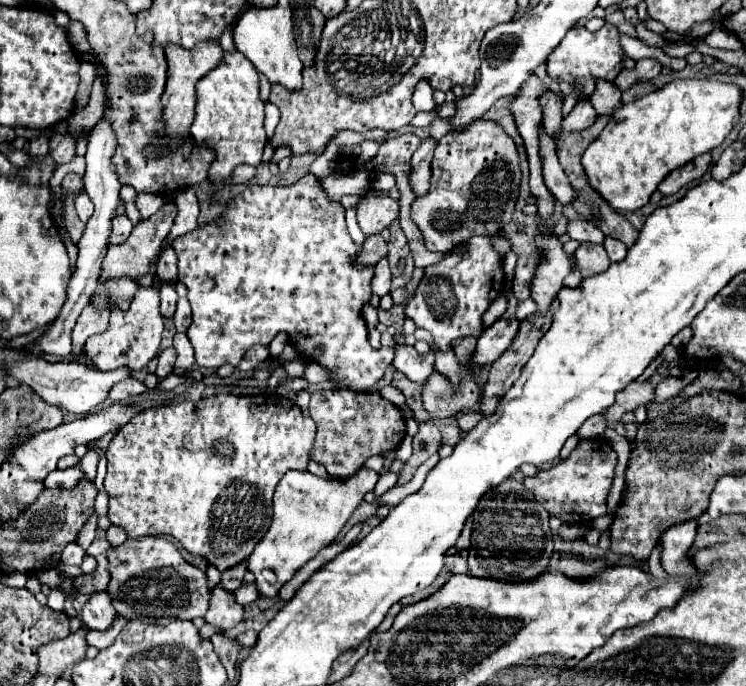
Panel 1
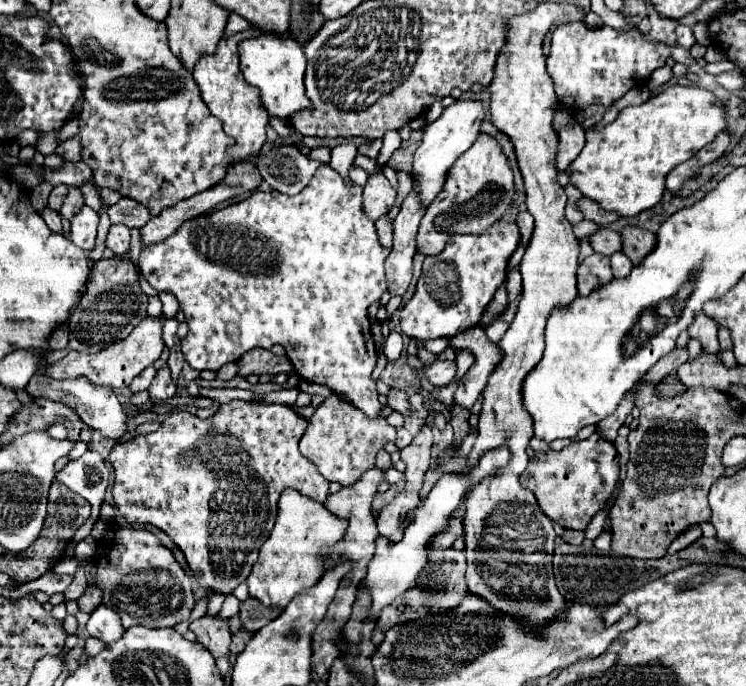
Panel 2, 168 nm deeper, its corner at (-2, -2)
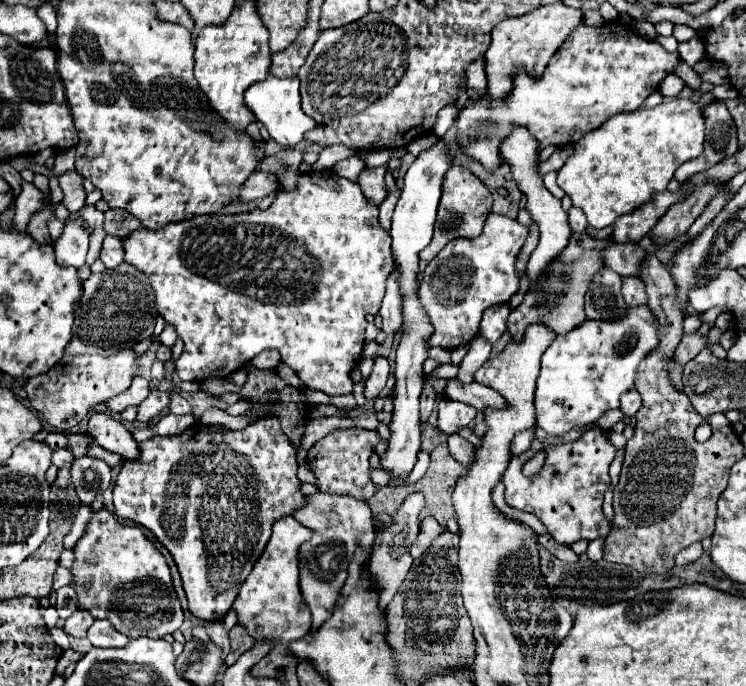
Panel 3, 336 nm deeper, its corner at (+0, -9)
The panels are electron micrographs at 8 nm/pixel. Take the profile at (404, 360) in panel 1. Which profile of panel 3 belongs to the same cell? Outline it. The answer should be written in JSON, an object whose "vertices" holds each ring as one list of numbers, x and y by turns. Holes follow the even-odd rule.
{"vertices":[[449,380,449,384,445,386,445,396,451,398,451,400,465,402,465,404,477,408,477,410,485,410,485,408,501,410,501,408,507,408,507,402,499,392,491,390,489,386,477,384,477,382,461,384,459,380]]}

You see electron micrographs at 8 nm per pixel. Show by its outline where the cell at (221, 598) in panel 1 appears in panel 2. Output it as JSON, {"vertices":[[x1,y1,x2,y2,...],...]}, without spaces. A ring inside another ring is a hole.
{"vertices":[[205,615,201,619,195,619,189,625,189,629,197,635,197,641,213,653,213,657,229,655,229,643,231,643,229,619,221,619,217,615]]}

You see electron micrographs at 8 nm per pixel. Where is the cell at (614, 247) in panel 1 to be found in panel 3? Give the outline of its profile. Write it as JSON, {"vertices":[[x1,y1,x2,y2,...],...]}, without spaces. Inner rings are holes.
{"vertices":[[633,276,623,278,623,298,625,298,627,306,645,306,647,294,645,294,643,282,635,280]]}

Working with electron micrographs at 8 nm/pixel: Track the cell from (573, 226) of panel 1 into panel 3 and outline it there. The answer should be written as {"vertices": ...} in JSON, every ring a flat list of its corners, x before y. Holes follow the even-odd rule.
{"vertices":[[613,242,603,250,605,266,621,276,639,276,641,264,645,262,645,250,639,244]]}

